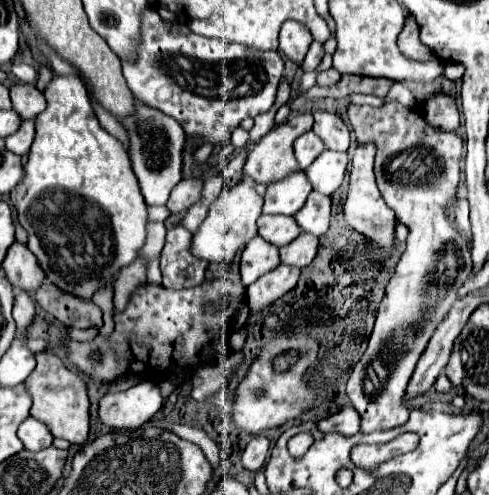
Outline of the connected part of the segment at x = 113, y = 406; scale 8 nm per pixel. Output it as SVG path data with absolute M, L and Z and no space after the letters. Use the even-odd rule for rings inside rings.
M140 382L122 392L108 392L100 398L98 418L112 430L134 430L150 422L162 408L160 388L154 382Z

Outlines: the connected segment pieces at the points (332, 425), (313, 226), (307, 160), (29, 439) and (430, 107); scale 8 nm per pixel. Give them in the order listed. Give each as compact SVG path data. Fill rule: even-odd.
M344 406L336 414L322 418L318 422L318 428L322 432L342 432L344 436L352 436L360 430L360 416L358 416L358 412L354 412L352 406Z
M312 192L294 218L304 232L314 234L318 238L324 236L330 222L330 198L322 196L320 192Z
M306 132L294 142L294 154L302 170L306 170L312 164L312 160L320 156L322 150L324 150L324 144L314 132Z
M26 418L22 424L20 424L20 428L18 428L18 438L22 440L22 444L24 444L24 448L26 450L32 450L32 452L36 452L36 450L44 450L46 446L52 446L52 434L50 434L50 430L46 428L46 424L42 424L42 422L38 422L36 418Z
M444 94L426 100L426 104L424 104L424 118L436 130L454 132L460 126L460 122L458 122L460 114L458 114L456 102L454 102L454 98L444 96Z

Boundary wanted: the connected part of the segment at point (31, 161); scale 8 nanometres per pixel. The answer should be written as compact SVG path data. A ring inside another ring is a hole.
M64 74L64 76L52 76L52 80L48 82L48 86L44 88L44 98L48 102L48 108L36 116L36 138L32 142L32 148L30 148L30 154L28 154L28 162L24 166L24 178L20 180L20 184L10 192L10 198L12 198L12 204L16 206L18 210L18 222L22 224L22 228L28 232L28 248L34 252L34 256L38 258L40 266L44 268L46 272L46 278L52 280L60 290L64 292L70 292L70 294L76 294L80 298L86 298L90 300L92 294L102 286L102 284L108 284L112 282L120 268L124 268L126 264L134 262L138 258L138 250L142 248L144 244L144 238L146 238L146 220L148 220L148 212L146 212L146 202L144 202L144 196L140 194L140 188L138 188L138 180L130 168L130 156L126 152L126 148L114 138L110 136L98 122L94 110L92 110L92 104L90 104L90 98L88 98L88 92L86 92L86 86L82 82L80 76L74 76L74 74Z

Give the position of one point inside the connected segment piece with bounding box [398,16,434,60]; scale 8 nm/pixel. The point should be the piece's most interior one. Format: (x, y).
(409, 42)

